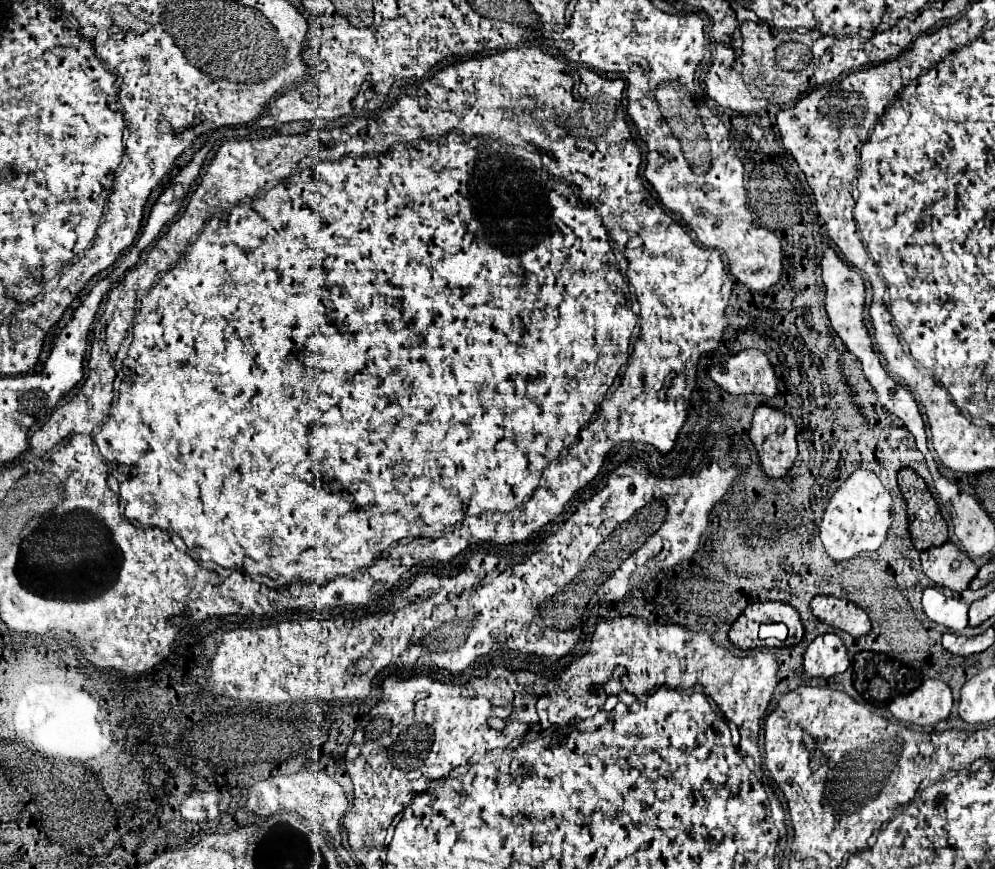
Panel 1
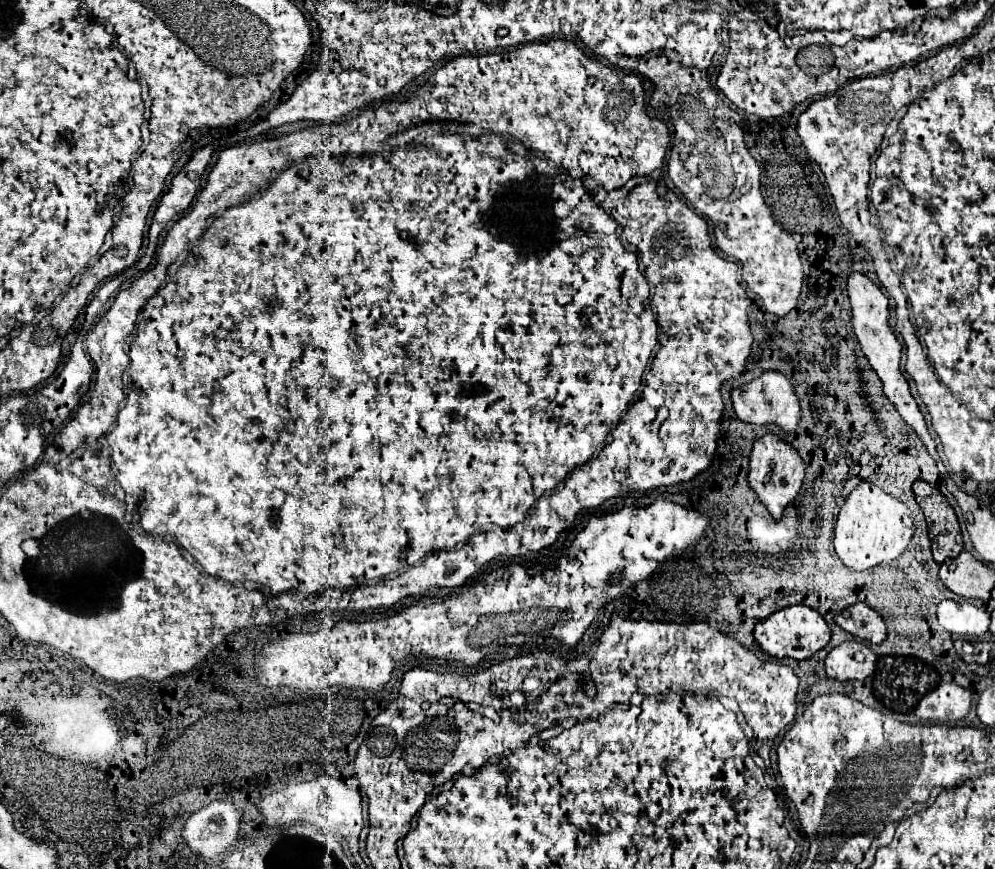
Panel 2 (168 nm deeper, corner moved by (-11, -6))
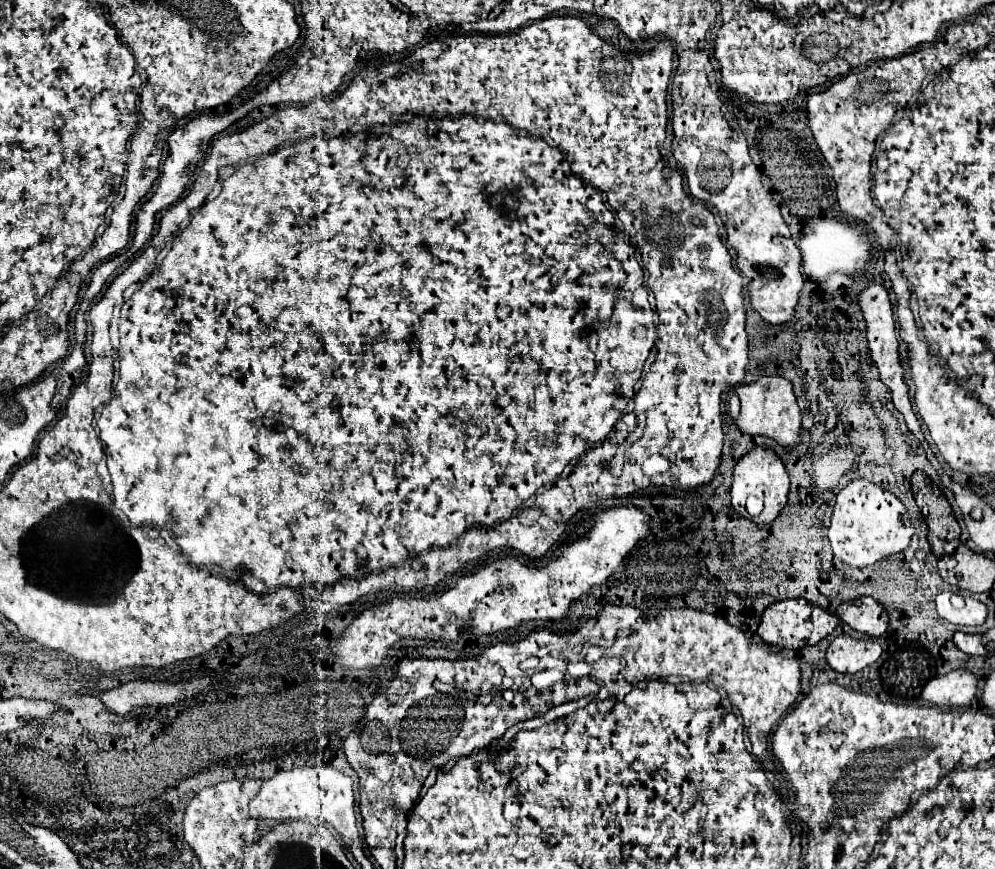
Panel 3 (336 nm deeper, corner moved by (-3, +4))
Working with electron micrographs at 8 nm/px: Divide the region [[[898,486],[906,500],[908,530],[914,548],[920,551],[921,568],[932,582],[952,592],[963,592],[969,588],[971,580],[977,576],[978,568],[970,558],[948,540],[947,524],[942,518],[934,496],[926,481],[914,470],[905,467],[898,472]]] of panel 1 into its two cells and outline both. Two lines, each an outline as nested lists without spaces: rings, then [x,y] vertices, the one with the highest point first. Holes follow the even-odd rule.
[[[905,467],[898,472],[898,486],[906,500],[908,530],[916,550],[928,550],[948,541],[947,524],[942,518],[926,481]]]
[[[952,542],[920,551],[921,568],[932,582],[952,592],[963,592],[977,576],[978,568]]]

